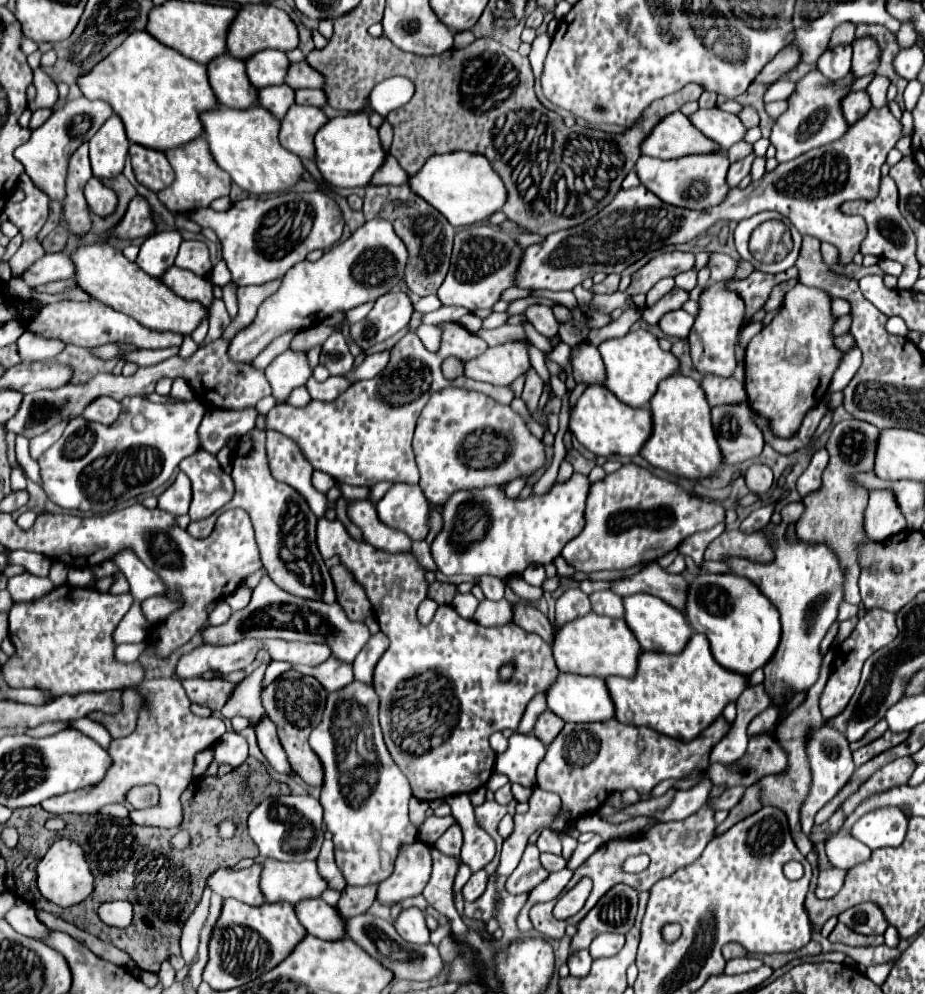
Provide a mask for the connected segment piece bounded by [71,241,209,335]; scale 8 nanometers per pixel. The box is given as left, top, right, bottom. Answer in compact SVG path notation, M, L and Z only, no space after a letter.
M95 241L89 245L79 245L71 253L71 259L77 265L75 281L79 283L81 289L85 289L97 301L113 307L115 311L121 311L133 317L137 323L141 323L147 329L191 335L201 325L203 319L209 319L209 309L205 305L201 305L199 301L187 301L175 295L157 277L151 277L145 271L141 271L137 263L127 261L109 243Z

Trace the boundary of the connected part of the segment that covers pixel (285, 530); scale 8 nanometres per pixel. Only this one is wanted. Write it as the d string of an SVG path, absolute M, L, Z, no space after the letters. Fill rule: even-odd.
M253 429L241 437L233 453L231 477L235 481L235 495L225 507L241 507L249 513L255 529L255 539L259 543L261 561L269 571L269 577L291 595L323 603L335 603L337 595L329 569L315 545L317 517L311 513L303 497L293 487L289 487L287 483L279 483L271 475L263 431Z

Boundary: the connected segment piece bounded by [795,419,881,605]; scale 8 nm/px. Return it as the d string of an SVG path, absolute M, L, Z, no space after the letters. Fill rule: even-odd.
M849 419L841 421L833 427L829 441L825 449L829 451L829 465L823 471L823 481L821 487L809 495L803 497L805 503L805 513L795 525L795 533L801 539L813 539L813 541L831 541L835 553L843 557L843 565L847 565L847 593L845 601L859 605L859 545L869 545L873 543L863 525L863 515L867 509L869 493L863 485L855 483L857 473L873 473L875 469L875 451L877 451L877 439L879 439L879 429L867 421L859 419Z

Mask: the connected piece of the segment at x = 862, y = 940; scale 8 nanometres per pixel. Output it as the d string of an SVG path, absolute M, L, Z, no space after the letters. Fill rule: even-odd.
M837 923L837 927L831 931L829 935L829 941L831 943L845 943L845 945L853 945L853 947L869 947L869 945L881 945L883 943L883 937L881 935L859 935L855 931L851 931L847 925L843 923Z

